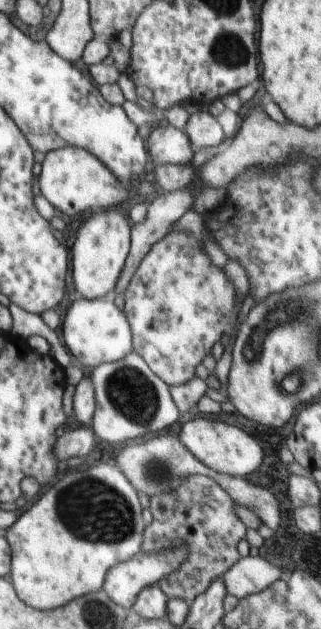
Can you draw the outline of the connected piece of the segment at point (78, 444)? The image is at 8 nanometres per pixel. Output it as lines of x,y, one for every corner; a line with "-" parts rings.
91,424
83,427
71,425
68,431
64,432
62,437
58,437
58,441
54,443
56,447
53,456
58,462
74,457
86,458
88,454
94,454
95,438
97,436

